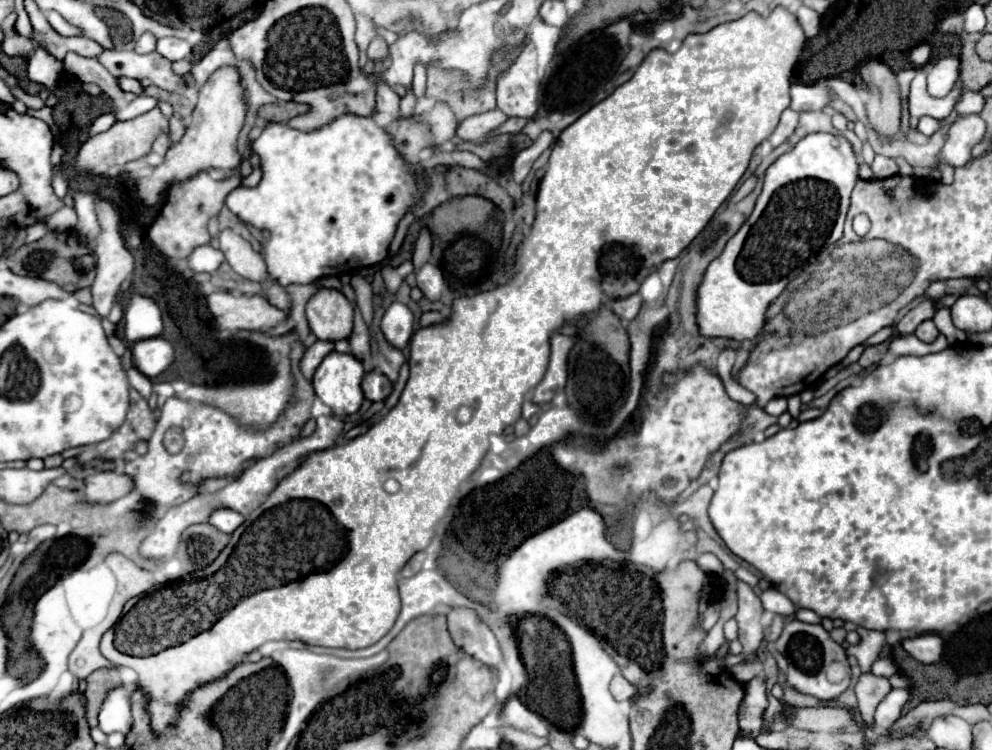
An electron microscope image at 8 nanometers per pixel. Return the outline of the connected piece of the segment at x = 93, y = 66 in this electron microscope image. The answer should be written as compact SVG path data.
M68 53L64 57L64 69L68 69L68 73L76 75L82 83L96 83L112 99L122 97L122 91L116 85L118 81L96 59L88 59L88 57L82 57L76 53Z

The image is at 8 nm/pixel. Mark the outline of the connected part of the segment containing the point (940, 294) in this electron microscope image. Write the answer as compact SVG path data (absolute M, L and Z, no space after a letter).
M935 281L930 284L926 291L926 295L932 297L934 301L938 301L946 295L946 282Z

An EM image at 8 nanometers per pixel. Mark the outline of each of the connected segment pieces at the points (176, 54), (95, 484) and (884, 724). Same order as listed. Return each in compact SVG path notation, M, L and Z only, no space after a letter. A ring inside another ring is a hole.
M178 37L158 39L156 51L158 51L160 55L164 55L166 59L170 59L170 61L190 59L190 57L192 57L192 45L190 45L188 41L184 41L184 39L178 39Z
M102 471L90 473L84 479L84 501L88 503L112 503L134 489L134 479L124 473Z
M892 689L876 709L876 715L874 715L876 725L880 729L890 729L898 721L902 713L902 705L908 701L908 697L910 695L906 689Z

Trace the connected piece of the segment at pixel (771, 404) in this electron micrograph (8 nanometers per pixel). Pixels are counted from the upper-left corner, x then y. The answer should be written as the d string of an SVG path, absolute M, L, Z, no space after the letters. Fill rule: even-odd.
M776 397L776 399L770 399L766 405L764 405L764 411L774 415L774 417L780 417L784 411L786 411L786 399L784 397Z

